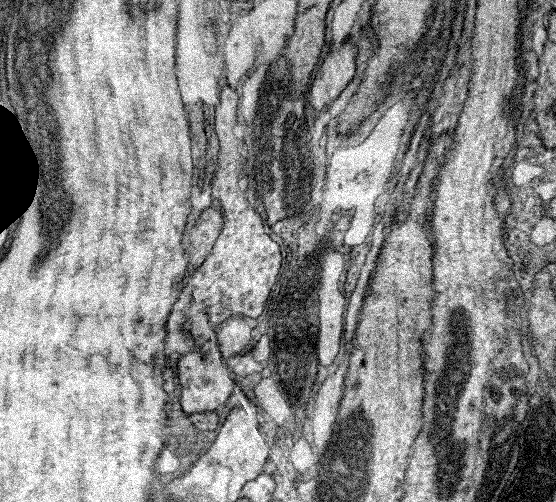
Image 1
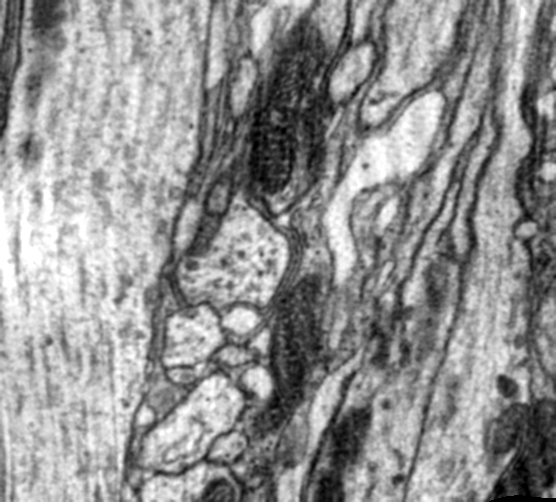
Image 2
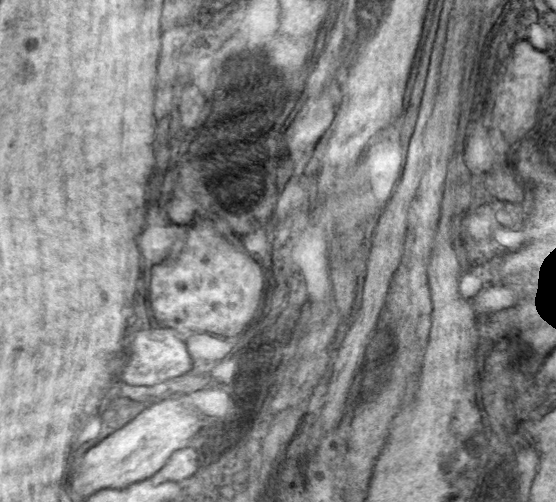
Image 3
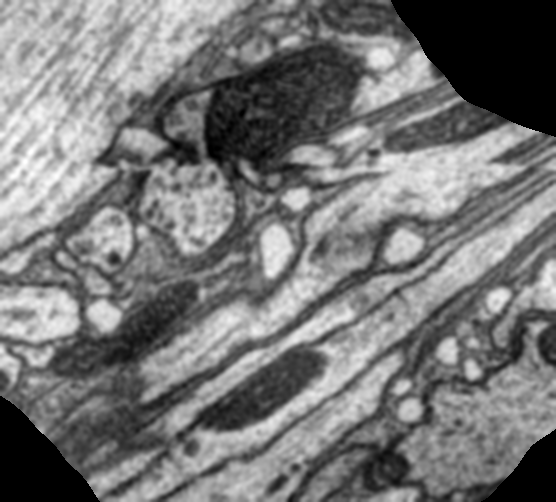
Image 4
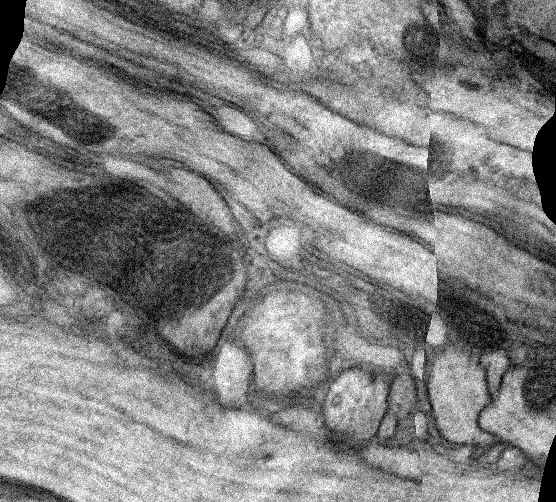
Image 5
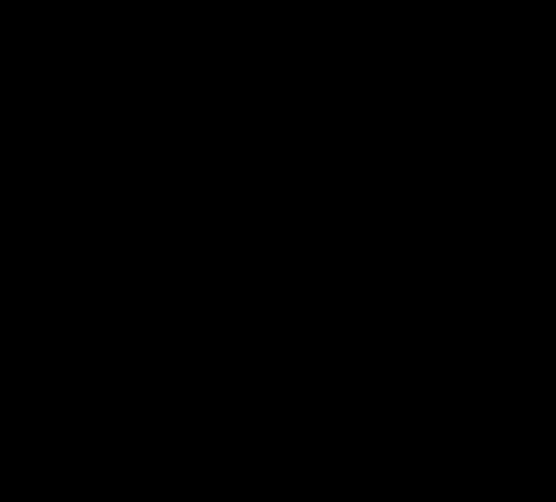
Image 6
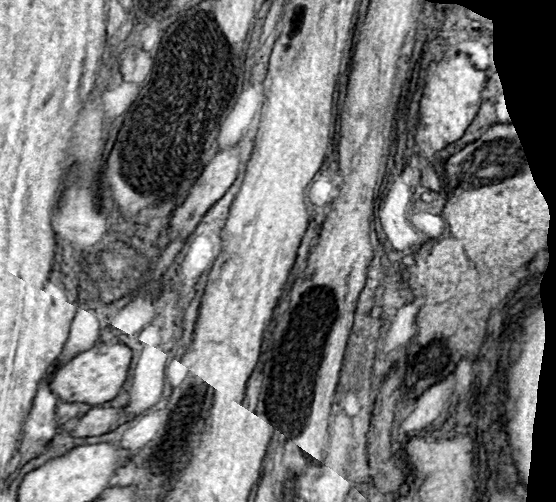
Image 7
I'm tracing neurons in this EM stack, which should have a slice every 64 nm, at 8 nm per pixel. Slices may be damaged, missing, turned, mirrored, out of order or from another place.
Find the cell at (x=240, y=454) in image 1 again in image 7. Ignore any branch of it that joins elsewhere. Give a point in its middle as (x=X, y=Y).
(x=72, y=481)

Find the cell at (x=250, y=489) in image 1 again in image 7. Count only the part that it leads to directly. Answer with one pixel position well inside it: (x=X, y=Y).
(x=116, y=501)

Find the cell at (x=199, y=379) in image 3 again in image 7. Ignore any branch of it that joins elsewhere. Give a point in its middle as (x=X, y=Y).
(x=97, y=423)

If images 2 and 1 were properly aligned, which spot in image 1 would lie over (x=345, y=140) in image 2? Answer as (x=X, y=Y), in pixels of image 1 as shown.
(x=321, y=161)

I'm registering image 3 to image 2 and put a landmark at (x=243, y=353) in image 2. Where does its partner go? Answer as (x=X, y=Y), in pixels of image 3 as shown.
(x=208, y=380)

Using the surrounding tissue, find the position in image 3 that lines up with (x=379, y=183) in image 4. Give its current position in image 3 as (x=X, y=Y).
(x=337, y=132)

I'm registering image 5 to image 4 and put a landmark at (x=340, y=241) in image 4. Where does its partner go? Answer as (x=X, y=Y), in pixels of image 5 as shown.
(x=256, y=172)

